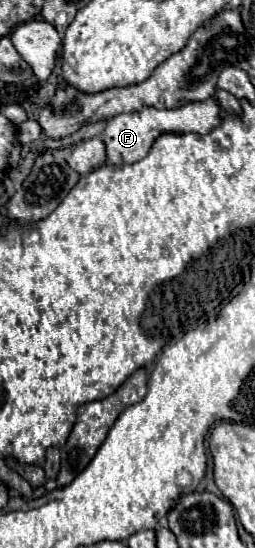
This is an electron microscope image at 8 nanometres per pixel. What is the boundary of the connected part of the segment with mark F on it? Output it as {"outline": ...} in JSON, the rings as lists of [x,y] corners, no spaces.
{"outline":[[[207,99],[203,103],[187,103],[179,109],[155,109],[155,107],[143,107],[137,113],[123,113],[107,121],[107,127],[103,131],[103,143],[107,149],[105,165],[125,165],[141,161],[151,145],[153,139],[161,133],[209,133],[219,123],[219,111],[221,107],[215,103],[215,99]]]}

